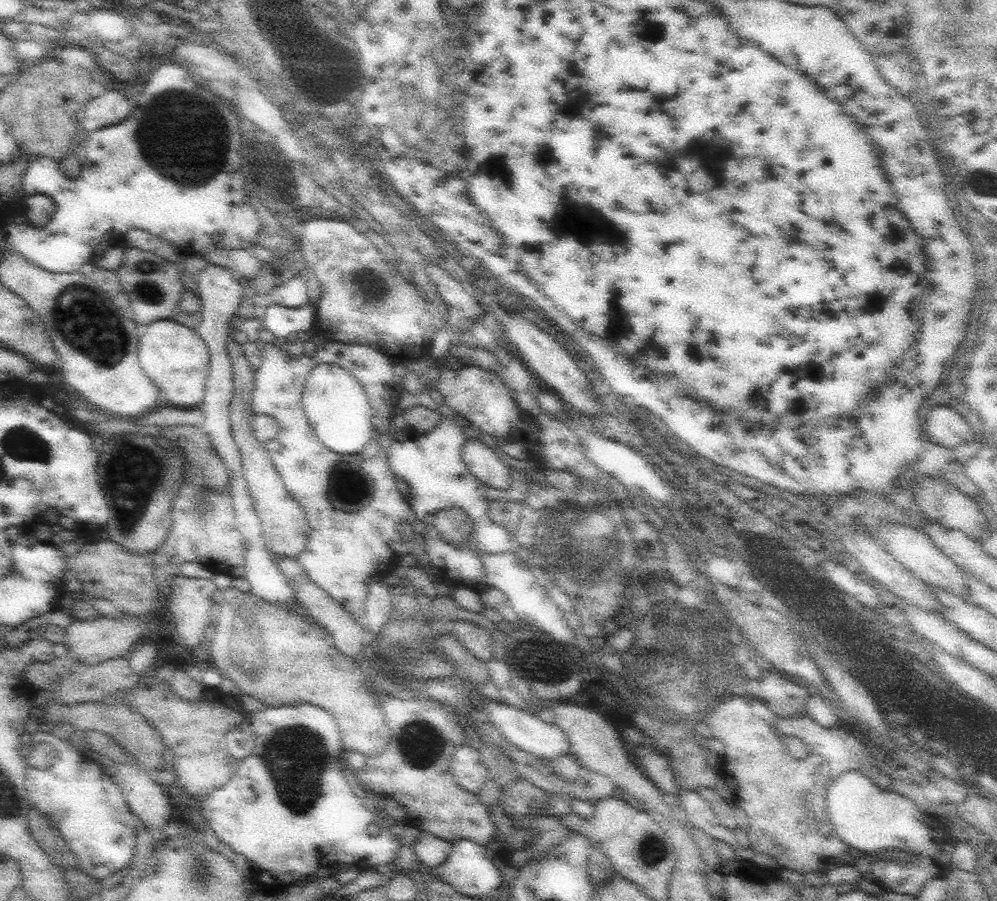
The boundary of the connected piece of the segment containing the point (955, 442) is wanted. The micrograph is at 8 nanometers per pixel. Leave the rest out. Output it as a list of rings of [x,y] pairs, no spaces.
[[[935,406],[927,414],[923,428],[929,440],[949,450],[965,446],[975,438],[965,418],[955,408],[947,408],[947,406]]]

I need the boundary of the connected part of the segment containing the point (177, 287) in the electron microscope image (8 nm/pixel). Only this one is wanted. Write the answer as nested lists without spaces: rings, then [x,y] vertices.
[[[125,248],[125,258],[123,258],[123,264],[117,268],[117,272],[119,272],[119,284],[123,286],[123,292],[129,296],[133,316],[135,316],[133,320],[137,324],[149,326],[157,320],[173,320],[173,322],[185,324],[191,330],[195,330],[201,324],[199,314],[189,314],[179,308],[181,294],[185,292],[183,282],[181,282],[181,276],[183,276],[181,264],[167,262],[167,260],[155,256],[153,252]]]

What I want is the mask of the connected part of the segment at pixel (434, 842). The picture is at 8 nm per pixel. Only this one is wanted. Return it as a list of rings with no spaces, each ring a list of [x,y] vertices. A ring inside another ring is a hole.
[[[421,832],[413,842],[413,850],[419,856],[419,864],[423,864],[427,870],[433,870],[439,868],[449,858],[453,842],[431,836],[431,832]]]

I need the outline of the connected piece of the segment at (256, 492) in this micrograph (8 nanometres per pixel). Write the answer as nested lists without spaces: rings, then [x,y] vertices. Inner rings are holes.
[[[229,324],[229,344],[227,344],[227,352],[231,358],[231,368],[233,368],[233,398],[231,398],[231,438],[239,450],[241,456],[241,466],[243,466],[243,474],[247,480],[247,490],[249,490],[249,498],[253,502],[255,514],[261,520],[261,534],[265,540],[265,546],[269,550],[271,562],[277,564],[277,560],[283,558],[293,558],[297,560],[299,554],[303,552],[303,548],[307,546],[307,538],[309,538],[309,522],[307,516],[301,508],[301,504],[297,500],[293,500],[289,496],[289,492],[285,490],[285,484],[279,476],[279,472],[273,468],[273,462],[267,454],[267,448],[263,446],[263,442],[255,440],[253,434],[253,410],[251,410],[251,396],[253,396],[253,388],[255,388],[255,372],[247,360],[247,356],[243,354],[243,346],[235,340],[235,328],[233,324]]]

